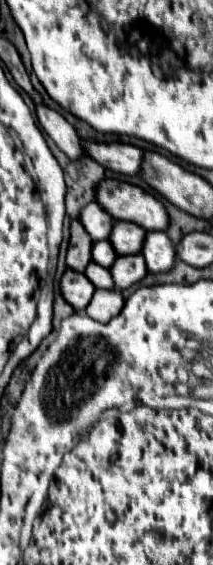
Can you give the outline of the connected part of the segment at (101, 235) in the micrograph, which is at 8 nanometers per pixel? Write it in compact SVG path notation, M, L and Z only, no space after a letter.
M89 202L81 210L79 222L83 224L83 228L91 236L91 240L107 240L109 228L113 224L109 214L105 214L105 210L101 210L101 206L97 206L97 202Z

